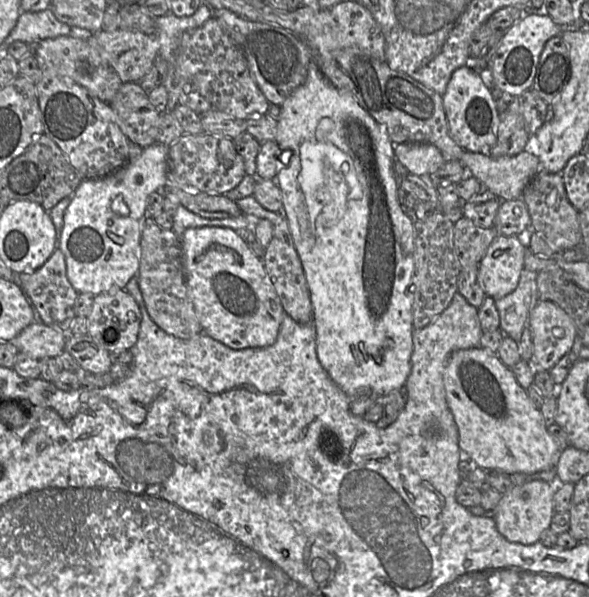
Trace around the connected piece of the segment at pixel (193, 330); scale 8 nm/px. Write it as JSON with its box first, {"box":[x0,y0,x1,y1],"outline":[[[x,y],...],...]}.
{"box":[137,216,202,340],"outline":[[[150,216],[143,221],[137,277],[148,314],[159,328],[182,340],[189,340],[202,332],[186,284],[181,237],[172,229],[160,227]]]}

